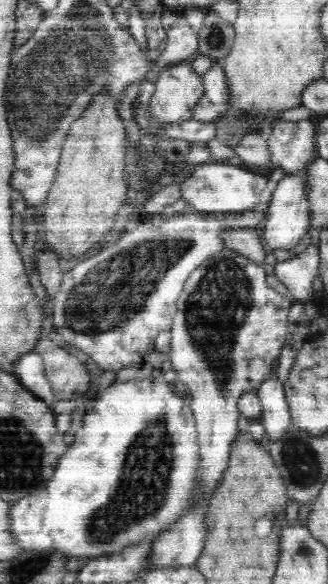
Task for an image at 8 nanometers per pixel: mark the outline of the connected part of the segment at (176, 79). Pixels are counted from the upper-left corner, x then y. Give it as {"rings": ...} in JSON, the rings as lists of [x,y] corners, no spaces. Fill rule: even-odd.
{"rings":[[[185,61],[165,67],[153,76],[156,89],[149,112],[155,120],[181,122],[193,120],[193,109],[204,95],[205,85]]]}

